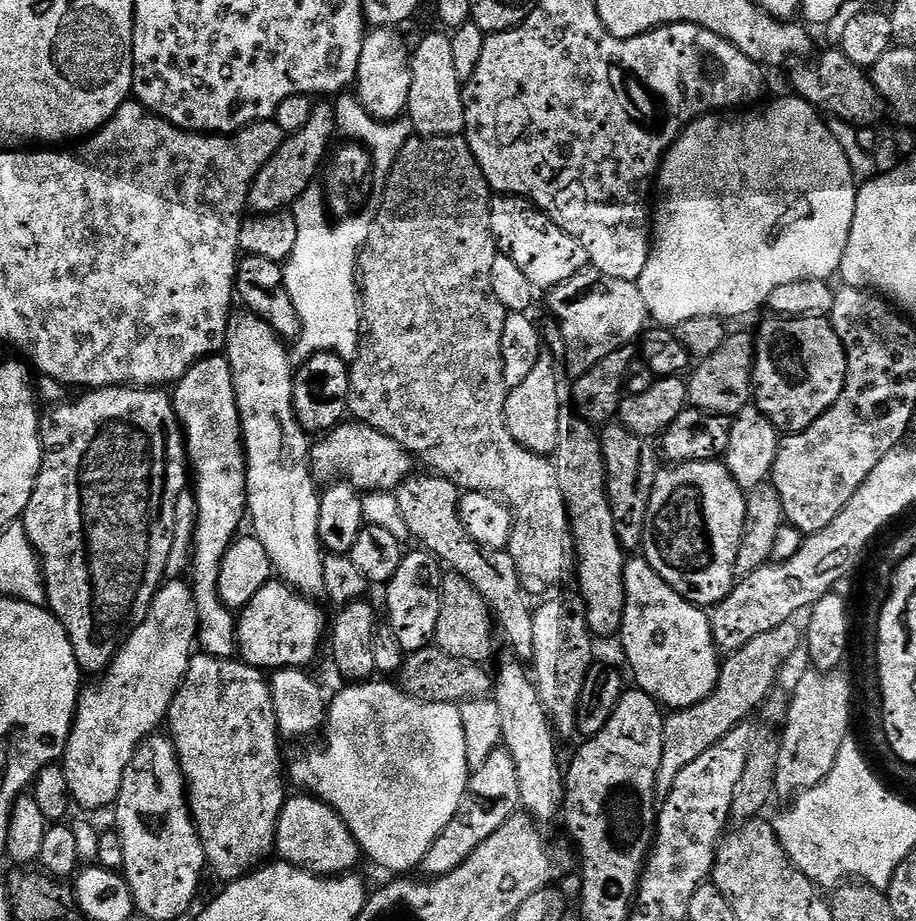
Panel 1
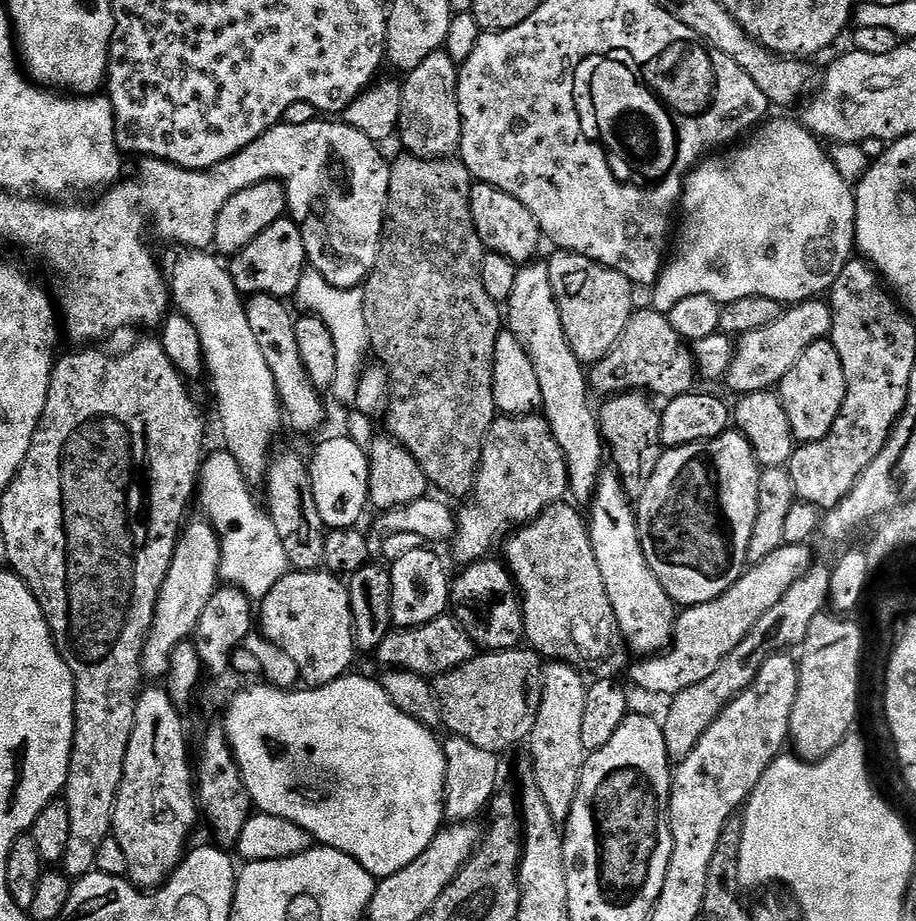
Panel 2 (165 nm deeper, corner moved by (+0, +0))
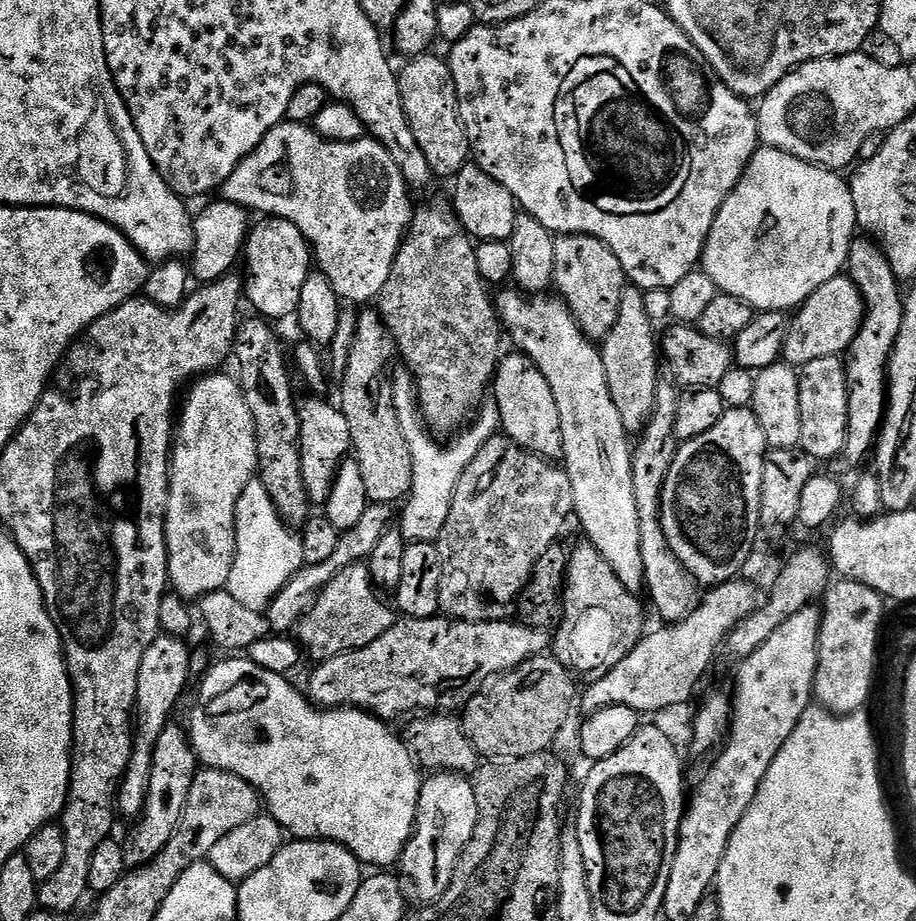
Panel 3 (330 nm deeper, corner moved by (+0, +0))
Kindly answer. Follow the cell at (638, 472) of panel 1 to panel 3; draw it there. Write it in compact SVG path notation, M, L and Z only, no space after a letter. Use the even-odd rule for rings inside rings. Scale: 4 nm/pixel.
M635 286L625 287L622 302L618 302L618 320L614 330L606 334L599 345L602 366L606 366L606 386L610 386L610 398L618 406L618 414L623 428L630 436L639 435L648 425L654 410L656 386L662 374L658 372L658 332L652 329L652 320L648 317L648 304L645 293Z

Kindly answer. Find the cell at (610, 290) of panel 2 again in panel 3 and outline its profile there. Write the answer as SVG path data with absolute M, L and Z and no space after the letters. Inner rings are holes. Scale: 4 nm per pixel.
M586 234L557 235L552 278L559 299L570 310L576 325L589 340L603 342L606 334L614 330L614 322L618 320L618 302L622 302L626 287L622 262L614 258L614 250L610 250L606 242Z

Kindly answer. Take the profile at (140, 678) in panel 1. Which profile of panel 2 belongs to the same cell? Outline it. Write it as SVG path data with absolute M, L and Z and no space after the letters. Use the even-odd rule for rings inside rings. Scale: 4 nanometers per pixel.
M199 518L191 524L185 523L182 528L182 535L176 542L174 550L174 559L170 570L166 574L166 582L158 594L156 603L156 613L152 619L152 631L146 637L144 646L144 658L142 661L142 672L145 677L160 676L167 677L170 670L170 660L174 650L179 643L187 641L193 635L202 618L202 610L206 610L206 602L215 594L218 587L218 581L221 579L220 574L220 538L215 529L207 519Z

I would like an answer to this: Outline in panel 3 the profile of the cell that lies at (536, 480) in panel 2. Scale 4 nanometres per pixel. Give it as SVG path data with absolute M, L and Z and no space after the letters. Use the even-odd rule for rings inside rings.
M497 434L478 450L474 462L466 466L462 478L458 478L458 486L454 490L454 498L450 502L450 518L446 518L446 526L442 526L442 534L439 540L435 541L436 549L442 562L442 582L438 586L438 598L440 599L440 612L445 617L454 620L469 620L478 622L479 620L507 620L510 613L515 609L516 602L520 598L520 592L532 578L532 567L550 550L559 540L560 531L564 528L568 516L574 512L574 490L570 486L570 478L563 467L549 462L543 456L536 456L533 452L526 451L522 446L518 446L509 436Z

